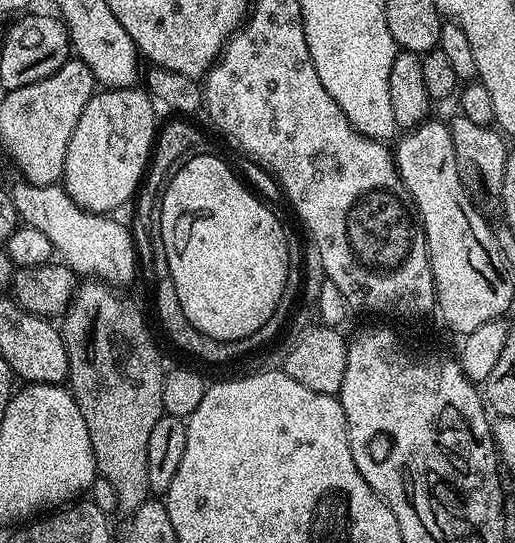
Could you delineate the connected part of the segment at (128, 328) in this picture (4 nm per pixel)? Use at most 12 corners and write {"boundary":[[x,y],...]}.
{"boundary":[[82,283],[59,327],[100,479],[150,499],[161,352],[116,287]]}

